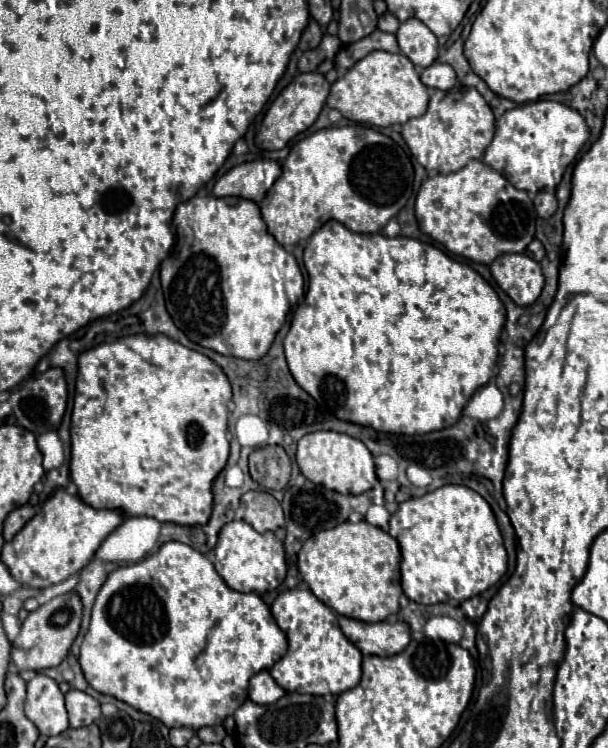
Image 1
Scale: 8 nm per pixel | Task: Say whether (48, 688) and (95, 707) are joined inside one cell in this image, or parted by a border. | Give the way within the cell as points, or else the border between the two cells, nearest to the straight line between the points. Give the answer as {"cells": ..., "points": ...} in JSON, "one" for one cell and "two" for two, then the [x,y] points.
{"cells":"two","points":[[64,695],[64,701],[68,712],[68,721],[70,727]]}

